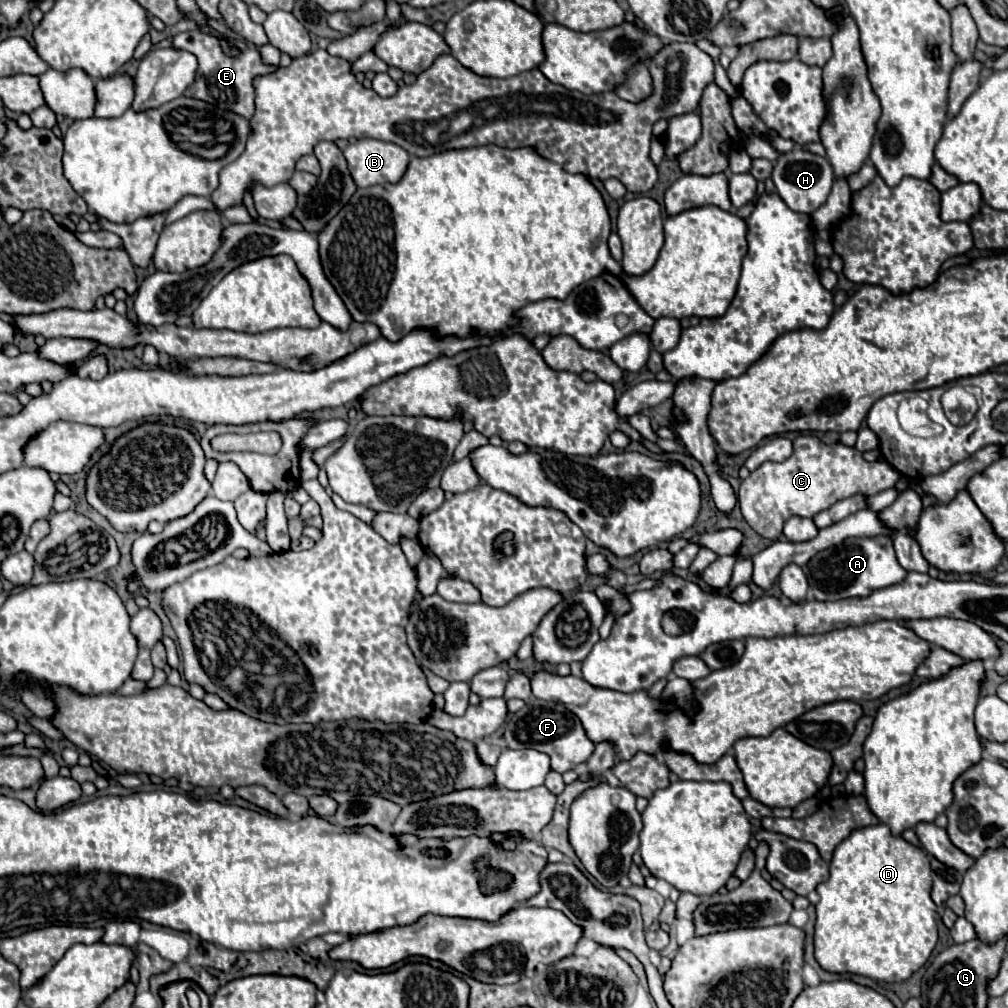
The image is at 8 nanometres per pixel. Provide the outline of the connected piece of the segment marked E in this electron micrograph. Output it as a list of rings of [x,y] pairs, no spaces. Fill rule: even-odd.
[[[190,30],[190,32],[180,32],[172,38],[172,48],[180,50],[184,48],[186,52],[194,54],[198,58],[198,72],[196,72],[196,80],[190,88],[186,88],[184,96],[190,98],[198,98],[204,100],[208,104],[214,104],[222,110],[230,110],[236,112],[240,116],[252,118],[256,112],[256,92],[254,92],[254,78],[258,76],[266,76],[278,70],[278,66],[270,66],[262,62],[262,56],[258,52],[258,48],[250,48],[246,46],[244,40],[234,40],[230,38],[230,46],[238,50],[236,56],[230,56],[222,50],[222,36],[210,36],[210,34],[202,34],[200,30]]]

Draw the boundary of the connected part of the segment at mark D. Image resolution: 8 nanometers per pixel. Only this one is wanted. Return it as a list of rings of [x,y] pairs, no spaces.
[[[886,824],[852,830],[834,850],[830,878],[818,884],[820,902],[815,905],[818,920],[814,927],[814,956],[818,964],[836,974],[860,974],[872,980],[902,982],[920,970],[938,942],[936,904],[932,902],[932,869],[926,852],[920,846],[894,836]]]

